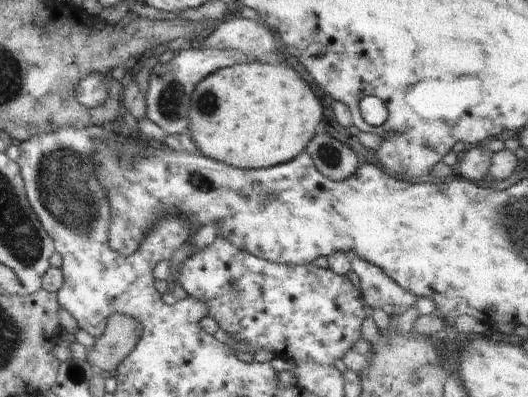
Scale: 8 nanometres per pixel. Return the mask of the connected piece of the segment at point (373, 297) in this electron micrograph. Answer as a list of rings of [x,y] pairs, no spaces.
[[[347,252],[346,255],[348,256],[351,270],[359,276],[362,298],[369,306],[371,306],[371,308],[381,309],[388,315],[393,314],[393,312],[402,315],[410,308],[417,309],[416,302],[418,298],[414,294],[411,294],[411,292],[407,292],[407,290],[401,288],[401,286],[399,286],[392,278],[389,278],[381,268],[373,266],[373,264],[369,264],[369,262],[365,262],[365,260],[361,260],[355,252]]]

